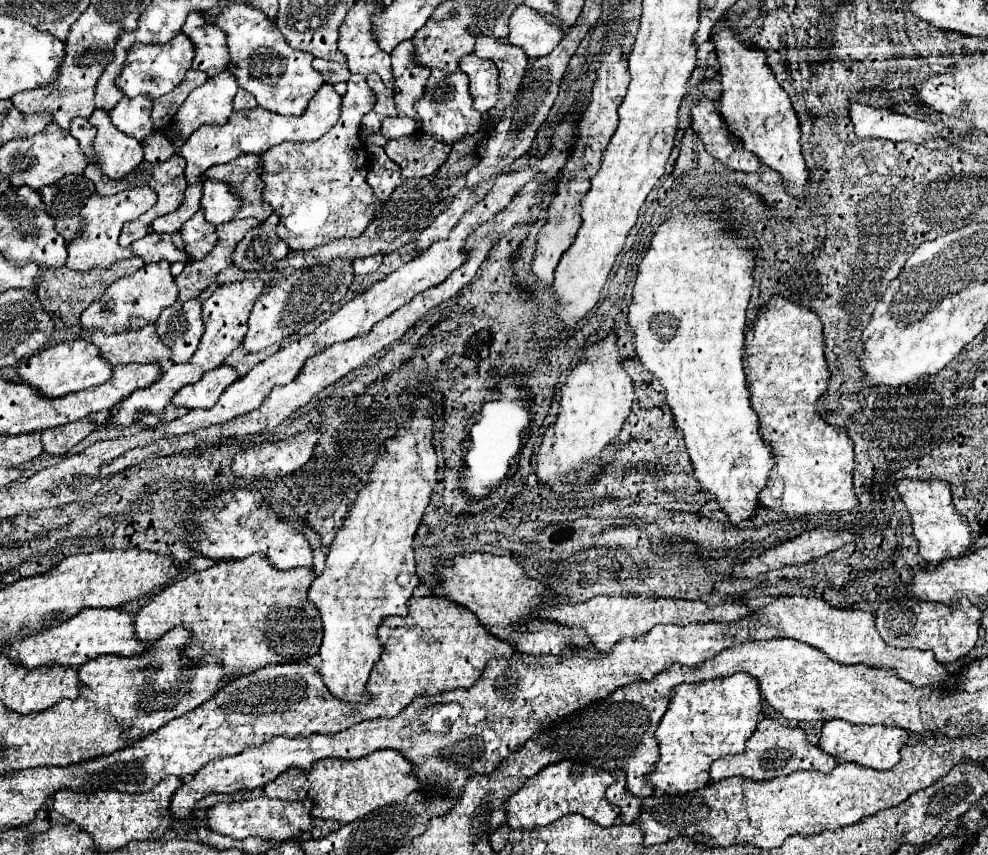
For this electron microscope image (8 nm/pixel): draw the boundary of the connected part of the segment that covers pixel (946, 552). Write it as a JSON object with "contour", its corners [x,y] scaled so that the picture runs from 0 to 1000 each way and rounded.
{"contour":[[[910,560],[906,565],[906,572],[920,595],[924,626],[930,633],[930,649],[936,656],[940,656],[942,661],[948,661],[954,654],[973,651],[979,647],[979,642],[983,637],[983,619],[979,614],[979,607],[967,600],[959,563],[952,563],[952,560],[942,560],[942,563]]]}

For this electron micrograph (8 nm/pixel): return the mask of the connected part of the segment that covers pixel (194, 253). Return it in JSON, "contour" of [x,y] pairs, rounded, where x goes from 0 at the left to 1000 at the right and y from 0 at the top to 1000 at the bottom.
{"contour":[[[201,244],[185,265],[183,277],[187,284],[187,294],[193,303],[205,303],[220,284],[218,263],[210,261],[205,244]]]}

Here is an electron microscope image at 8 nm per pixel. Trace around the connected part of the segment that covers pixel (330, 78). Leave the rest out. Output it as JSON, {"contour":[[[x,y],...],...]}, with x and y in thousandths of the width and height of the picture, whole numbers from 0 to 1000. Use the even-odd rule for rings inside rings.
{"contour":[[[319,69],[317,71],[317,78],[323,81],[327,85],[327,92],[329,97],[343,97],[343,95],[351,95],[355,90],[353,81],[349,78],[349,74],[333,74],[333,71],[325,71],[325,69]]]}

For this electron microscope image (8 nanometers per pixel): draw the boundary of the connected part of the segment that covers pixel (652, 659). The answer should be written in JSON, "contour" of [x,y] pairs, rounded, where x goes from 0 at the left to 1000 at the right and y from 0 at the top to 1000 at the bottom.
{"contour":[[[786,698],[780,708],[766,712],[762,719],[742,726],[742,729],[701,729],[701,731],[665,731],[661,733],[655,743],[649,743],[645,747],[629,747],[620,761],[608,764],[602,771],[596,768],[539,768],[521,761],[517,768],[503,768],[493,775],[489,782],[489,789],[485,796],[475,804],[475,806],[456,806],[448,808],[442,813],[428,815],[424,813],[418,818],[402,839],[394,841],[380,841],[380,843],[365,843],[361,848],[355,848],[353,853],[339,857],[339,860],[313,860],[313,862],[278,862],[264,874],[252,874],[242,883],[236,885],[226,885],[210,892],[199,906],[195,906],[193,913],[189,913],[179,927],[175,930],[173,937],[173,951],[177,958],[189,958],[193,956],[191,951],[195,949],[195,942],[214,930],[214,927],[240,927],[244,923],[260,923],[276,913],[284,902],[290,897],[307,897],[315,899],[315,892],[331,885],[345,885],[345,888],[365,888],[378,876],[400,876],[408,885],[412,885],[416,892],[428,892],[428,902],[424,895],[420,897],[420,904],[424,906],[426,920],[432,925],[442,925],[448,930],[459,930],[463,932],[469,923],[469,916],[477,906],[495,906],[505,897],[509,888],[513,888],[517,881],[529,874],[535,864],[541,864],[546,855],[560,850],[568,841],[572,841],[578,834],[584,834],[584,829],[592,829],[602,820],[612,818],[627,804],[633,804],[641,796],[657,796],[663,794],[669,785],[675,785],[681,775],[693,778],[693,780],[705,780],[714,775],[716,771],[722,771],[726,764],[730,764],[736,757],[742,757],[742,752],[754,752],[756,747],[786,747],[786,745],[799,745],[807,747],[813,752],[819,752],[833,764],[837,764],[839,771],[855,778],[867,778],[867,775],[878,775],[882,780],[900,780],[906,782],[908,789],[926,804],[934,801],[944,801],[944,799],[959,799],[963,792],[952,775],[946,773],[942,761],[932,761],[932,759],[906,759],[894,752],[890,745],[890,738],[886,736],[886,724],[880,715],[867,715],[867,712],[847,712],[841,710],[833,701],[819,701],[819,698]]]}

